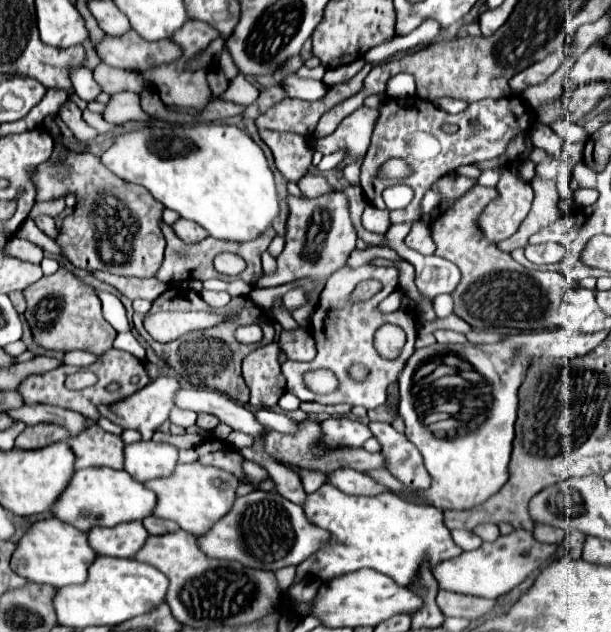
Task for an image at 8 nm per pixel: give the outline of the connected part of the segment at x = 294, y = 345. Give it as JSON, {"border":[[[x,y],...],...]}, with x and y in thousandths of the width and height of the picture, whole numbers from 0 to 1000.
{"border":[[[499,521],[463,524],[460,527],[460,549],[476,571],[509,571],[519,562],[512,533]]]}

